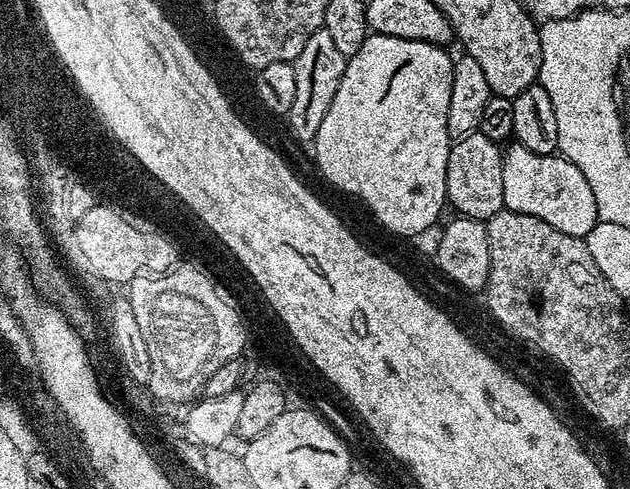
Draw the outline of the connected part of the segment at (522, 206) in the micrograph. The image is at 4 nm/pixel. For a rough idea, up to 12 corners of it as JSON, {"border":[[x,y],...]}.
{"border":[[510,143],[504,209],[585,238],[593,188],[560,154]]}

